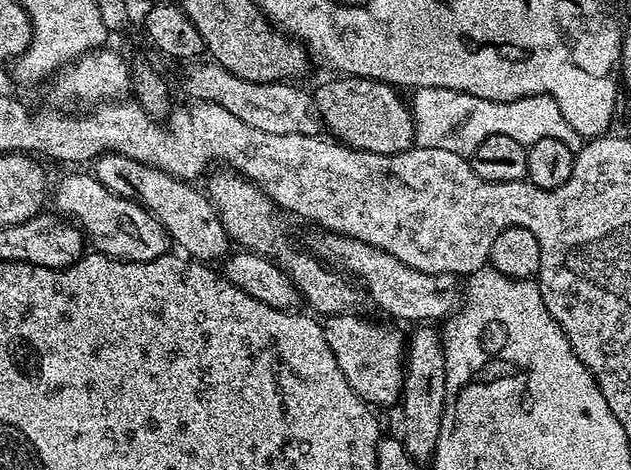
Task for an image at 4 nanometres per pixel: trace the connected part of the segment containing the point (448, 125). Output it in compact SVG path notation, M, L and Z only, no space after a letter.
M417 88L410 97L411 115L415 118L415 144L420 148L453 150L453 154L471 157L493 134L509 134L516 142L532 145L544 138L556 138L575 153L583 148L585 138L569 126L561 106L552 96L526 96L513 102L493 102L468 92L448 88Z

